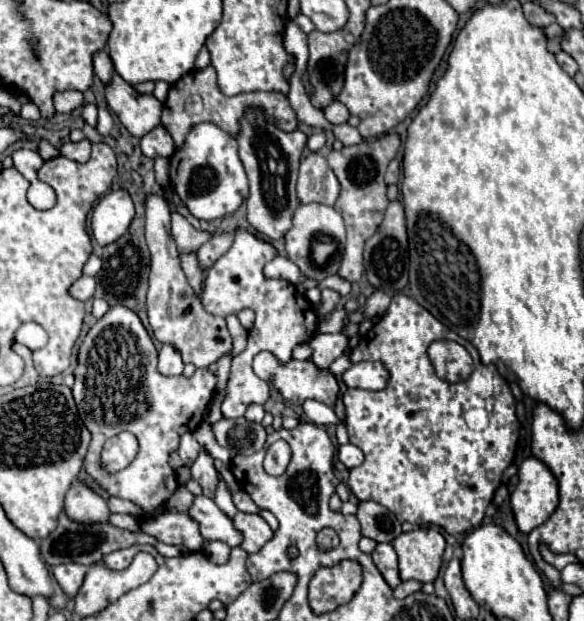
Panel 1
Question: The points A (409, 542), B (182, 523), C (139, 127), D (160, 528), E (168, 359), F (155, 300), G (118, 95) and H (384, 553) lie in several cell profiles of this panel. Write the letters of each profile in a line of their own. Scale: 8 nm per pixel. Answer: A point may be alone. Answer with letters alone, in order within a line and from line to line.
A
B D
C G
E
F
H

